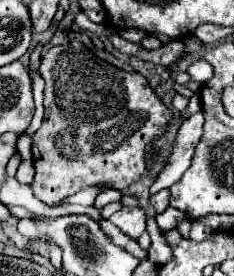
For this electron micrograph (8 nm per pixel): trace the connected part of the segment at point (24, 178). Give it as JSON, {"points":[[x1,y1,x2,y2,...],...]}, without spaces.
{"points":[[22,161,20,167,18,167,18,173,16,173,16,179,24,185,32,185,30,181,34,181,34,167,32,167,32,161]]}

